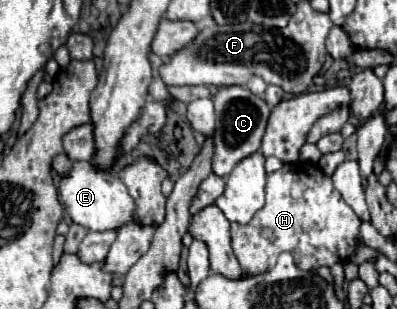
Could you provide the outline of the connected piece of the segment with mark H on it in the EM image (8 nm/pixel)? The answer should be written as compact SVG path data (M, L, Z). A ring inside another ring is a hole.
M296 162L268 174L266 206L248 224L232 222L230 236L242 270L256 276L270 270L282 252L290 252L300 270L316 270L350 260L358 246L358 228L360 218L342 200L332 180L316 164Z

